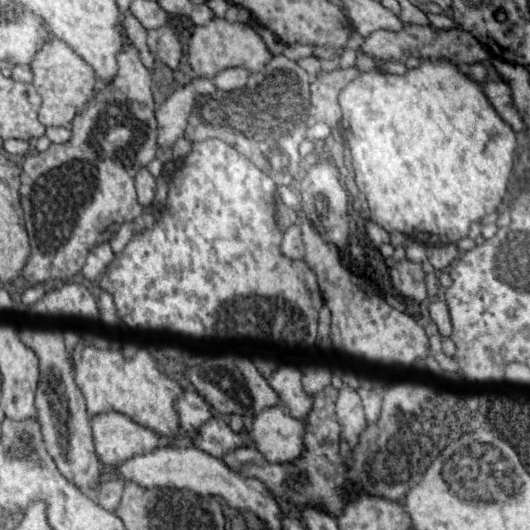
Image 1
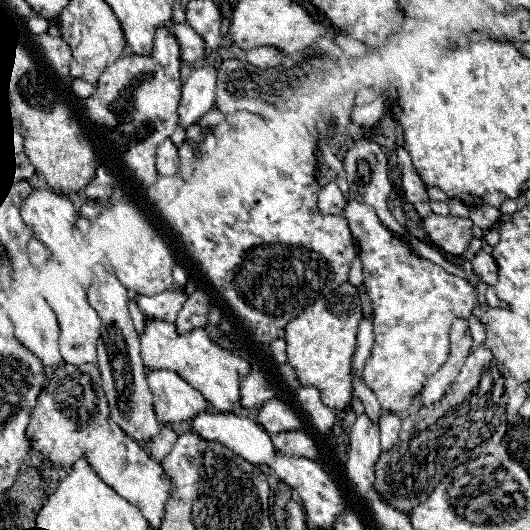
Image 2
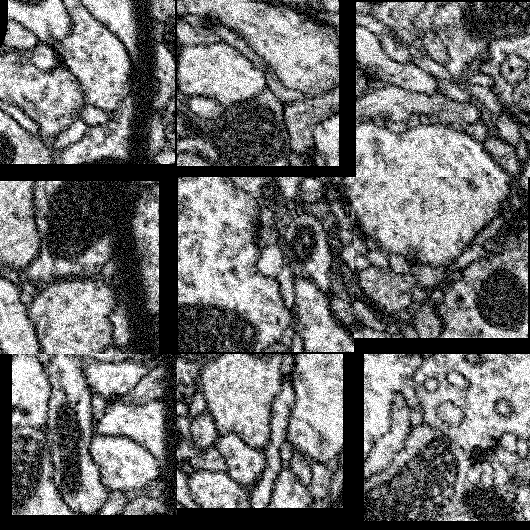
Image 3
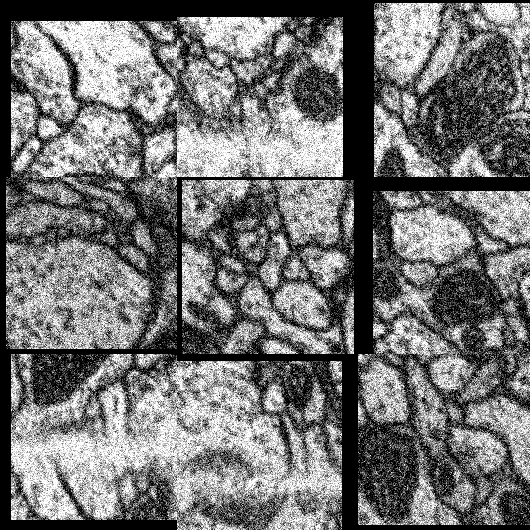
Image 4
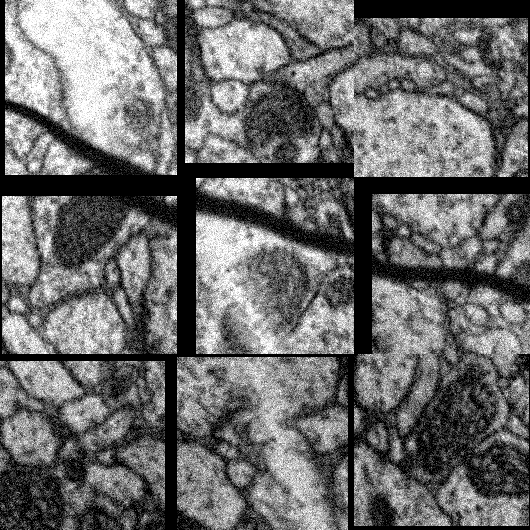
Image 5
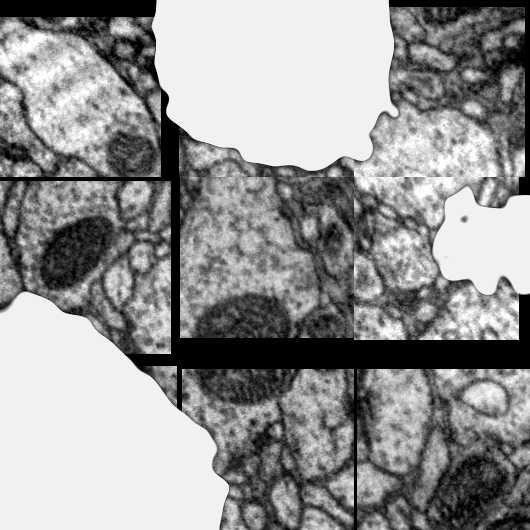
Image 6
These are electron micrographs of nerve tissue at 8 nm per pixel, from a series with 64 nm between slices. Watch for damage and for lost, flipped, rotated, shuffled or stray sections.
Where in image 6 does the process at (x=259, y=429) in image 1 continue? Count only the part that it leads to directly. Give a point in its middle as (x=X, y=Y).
(x=318, y=529)

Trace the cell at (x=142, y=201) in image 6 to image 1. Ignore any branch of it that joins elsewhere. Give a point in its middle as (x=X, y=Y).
(x=173, y=115)

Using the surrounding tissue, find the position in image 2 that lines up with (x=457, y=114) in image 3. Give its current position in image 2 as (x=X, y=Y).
(x=509, y=34)

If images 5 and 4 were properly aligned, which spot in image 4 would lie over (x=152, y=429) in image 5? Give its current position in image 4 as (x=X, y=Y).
(x=511, y=397)

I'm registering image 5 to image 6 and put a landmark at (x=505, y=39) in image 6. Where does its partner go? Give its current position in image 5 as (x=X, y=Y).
(x=503, y=33)

